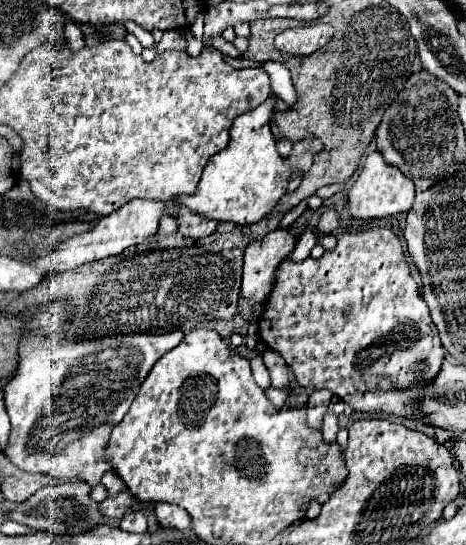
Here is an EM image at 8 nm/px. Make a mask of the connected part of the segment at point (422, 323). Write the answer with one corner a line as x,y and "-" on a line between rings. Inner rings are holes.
387,228
339,234
335,250
325,252
319,260
283,260
275,272
275,288
257,324
263,342
285,358
299,386
307,390
325,388
351,404
355,396
369,394
381,384
401,388
427,384
435,378
443,360
437,328
411,276
401,240

